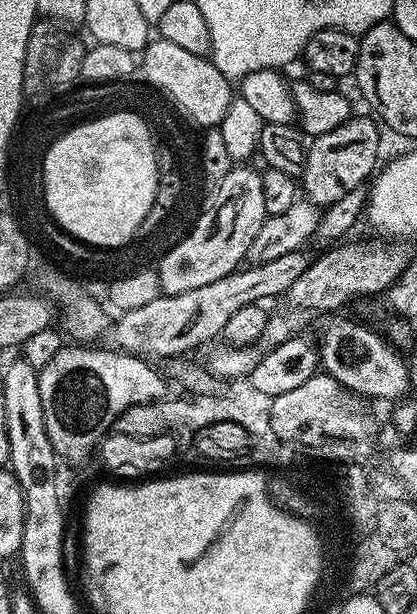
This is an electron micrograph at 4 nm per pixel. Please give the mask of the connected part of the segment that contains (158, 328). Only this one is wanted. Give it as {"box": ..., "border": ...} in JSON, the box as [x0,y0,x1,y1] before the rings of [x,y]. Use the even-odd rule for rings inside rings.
{"box":[110,249,313,359],"border":[[[301,249],[294,253],[286,253],[274,261],[266,261],[255,265],[245,266],[243,269],[231,271],[226,277],[218,281],[210,281],[210,285],[202,285],[198,289],[190,289],[186,293],[166,295],[161,293],[154,301],[141,305],[138,309],[130,309],[119,316],[120,320],[113,322],[110,327],[112,335],[111,346],[129,355],[165,359],[184,357],[195,347],[208,343],[212,338],[223,336],[226,321],[230,316],[238,313],[251,303],[260,303],[264,299],[283,297],[306,273],[306,269],[313,261],[311,254]]]}

